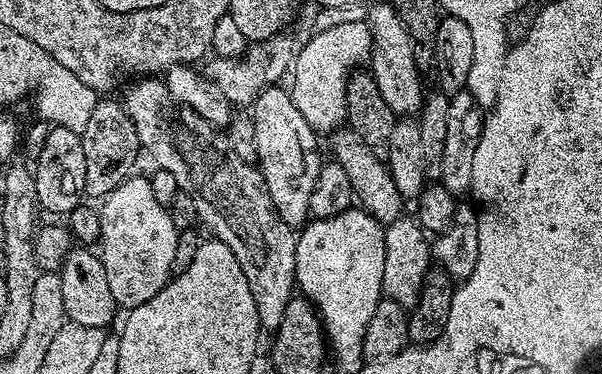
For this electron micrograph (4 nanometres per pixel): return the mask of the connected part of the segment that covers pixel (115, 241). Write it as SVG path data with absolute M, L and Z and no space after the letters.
M129 177L106 199L102 200L99 220L101 221L101 258L105 265L105 274L109 276L109 289L113 289L113 297L120 308L130 309L137 305L145 305L149 297L157 297L161 289L173 278L172 267L176 256L180 232L173 225L170 210L153 197L150 178L135 179Z

